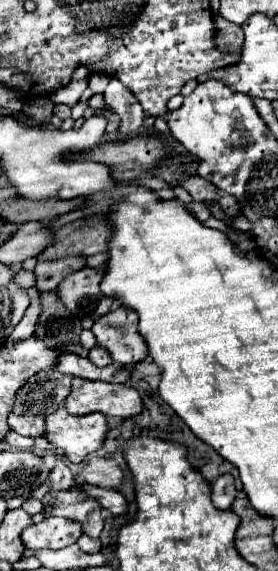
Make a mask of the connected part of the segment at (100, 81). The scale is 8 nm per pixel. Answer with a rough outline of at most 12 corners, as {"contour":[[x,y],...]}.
{"contour":[[95,73],[89,77],[89,89],[103,93],[107,75]]}

